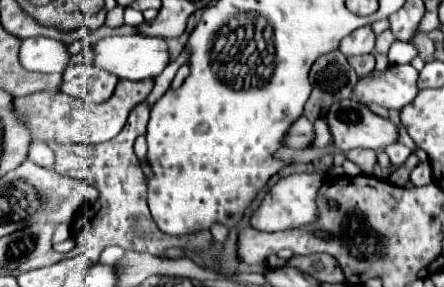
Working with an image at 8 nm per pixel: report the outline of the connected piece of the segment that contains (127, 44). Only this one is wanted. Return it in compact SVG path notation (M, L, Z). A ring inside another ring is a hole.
M109 36L101 38L93 48L93 64L99 68L127 80L145 80L157 78L169 66L169 46L163 38L149 38L149 36Z

